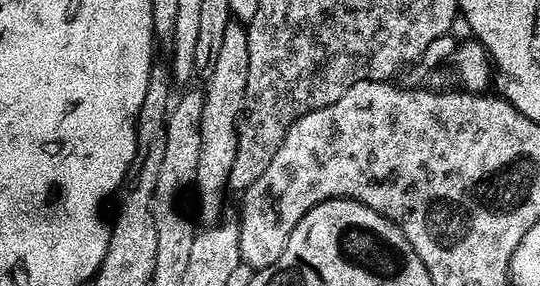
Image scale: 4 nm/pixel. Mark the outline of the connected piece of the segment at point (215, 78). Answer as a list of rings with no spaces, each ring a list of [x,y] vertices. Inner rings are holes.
[[[235,20],[229,21],[226,32],[222,32],[218,60],[214,60],[214,68],[206,75],[205,82],[208,83],[203,83],[202,86],[202,144],[198,152],[194,191],[196,190],[196,202],[200,205],[200,218],[204,224],[215,224],[222,218],[220,213],[224,210],[224,194],[228,190],[230,168],[234,168],[234,156],[238,152],[236,123],[240,121],[240,111],[244,109],[244,89],[249,72],[250,44],[247,29]]]

